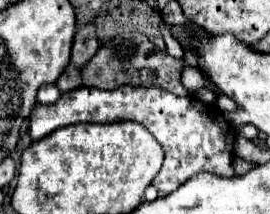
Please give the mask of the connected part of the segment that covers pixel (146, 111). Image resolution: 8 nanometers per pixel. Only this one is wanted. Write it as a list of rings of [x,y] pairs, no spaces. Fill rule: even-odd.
[[[122,85],[114,91],[102,91],[94,87],[78,87],[60,95],[54,105],[36,105],[30,115],[30,137],[42,139],[48,133],[56,131],[58,127],[74,125],[74,123],[122,123],[132,121],[144,125],[154,139],[162,145],[166,159],[160,173],[154,179],[154,187],[160,195],[168,195],[184,185],[192,175],[210,171],[222,177],[234,175],[234,141],[236,133],[232,125],[226,125],[226,119],[220,109],[214,105],[206,105],[200,99],[186,95],[176,97],[158,87],[136,87],[136,85]]]

